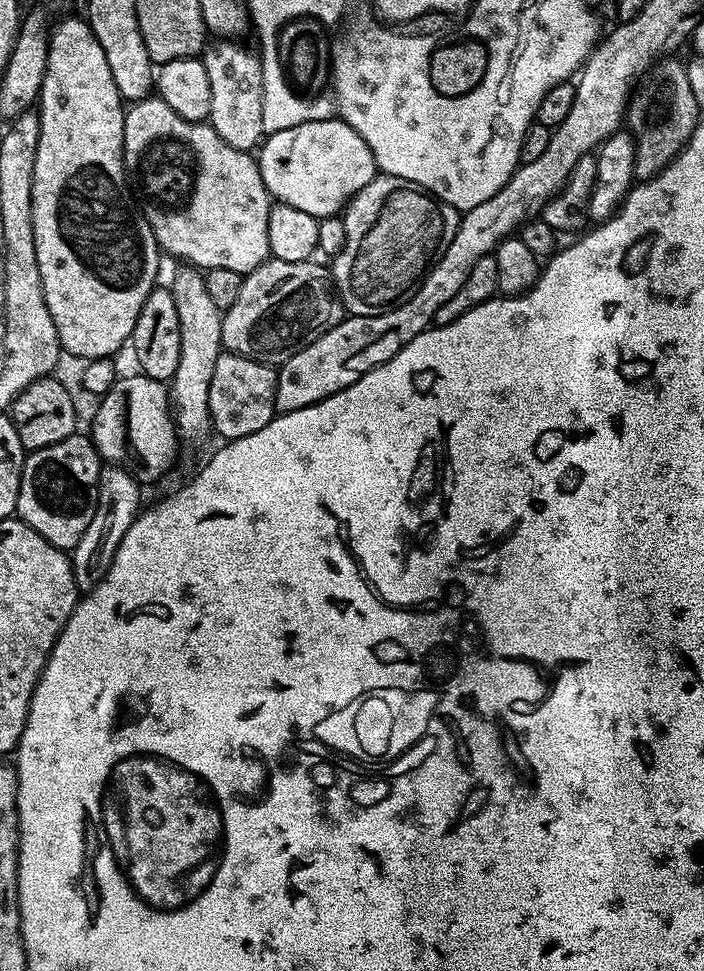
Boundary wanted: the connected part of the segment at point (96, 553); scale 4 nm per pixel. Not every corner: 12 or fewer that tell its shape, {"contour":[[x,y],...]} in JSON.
{"contour":[[105,463],[98,506],[70,559],[77,589],[98,586],[141,511],[141,481]]}

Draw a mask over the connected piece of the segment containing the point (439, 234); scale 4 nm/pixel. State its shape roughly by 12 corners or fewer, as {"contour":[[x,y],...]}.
{"contour":[[377,174],[342,212],[345,313],[410,302],[461,213]]}

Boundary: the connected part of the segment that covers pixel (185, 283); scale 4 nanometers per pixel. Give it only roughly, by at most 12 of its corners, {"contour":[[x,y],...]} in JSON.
{"contour":[[192,266],[170,281],[182,334],[170,381],[179,439],[213,431],[222,309]]}

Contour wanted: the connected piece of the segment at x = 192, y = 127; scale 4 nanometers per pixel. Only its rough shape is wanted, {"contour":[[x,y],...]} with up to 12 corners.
{"contour":[[155,94],[124,113],[124,171],[161,253],[269,259],[257,157]]}

